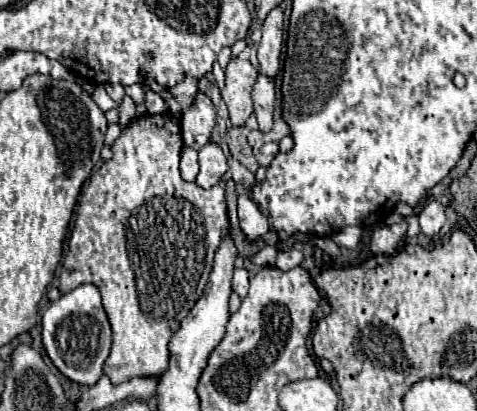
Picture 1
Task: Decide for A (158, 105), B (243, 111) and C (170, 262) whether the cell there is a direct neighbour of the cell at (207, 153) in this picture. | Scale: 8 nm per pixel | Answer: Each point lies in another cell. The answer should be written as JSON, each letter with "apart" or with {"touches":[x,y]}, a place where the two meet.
{"A":"apart","B":"apart","C":{"touches":[204,188]}}

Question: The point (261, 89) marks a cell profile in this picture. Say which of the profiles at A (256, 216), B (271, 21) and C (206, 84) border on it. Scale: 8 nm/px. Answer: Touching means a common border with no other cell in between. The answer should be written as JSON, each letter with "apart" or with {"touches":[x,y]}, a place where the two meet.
{"A":"apart","B":{"touches":[266,74]},"C":"apart"}

